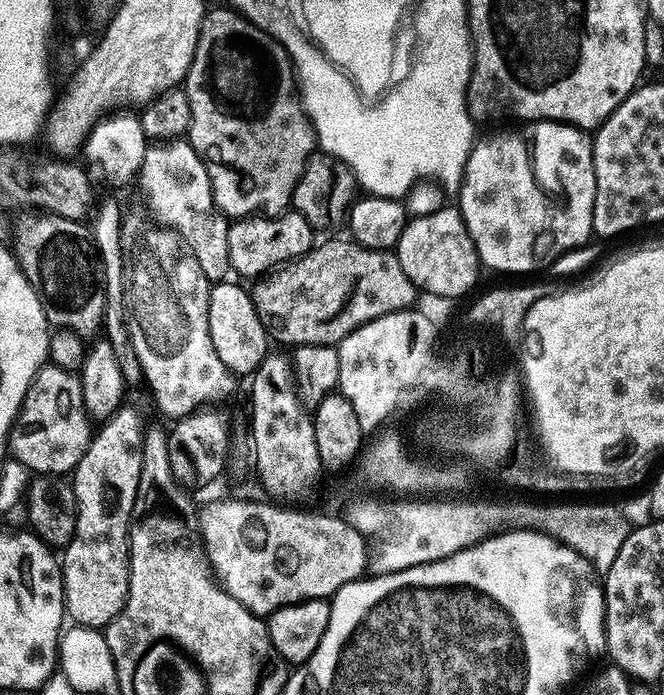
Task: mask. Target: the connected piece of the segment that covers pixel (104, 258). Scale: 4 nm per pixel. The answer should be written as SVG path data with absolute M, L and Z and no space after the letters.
M106 200L97 207L92 221L91 233L100 255L101 268L104 271L104 334L110 344L114 346L114 354L118 358L118 366L124 375L125 385L140 384L144 378L144 371L138 362L138 354L132 345L132 339L127 328L127 312L124 296L124 259L121 254L121 222L122 208L114 200Z

